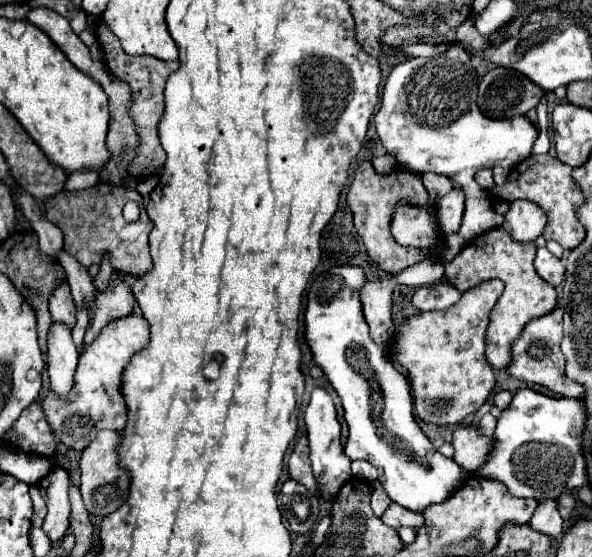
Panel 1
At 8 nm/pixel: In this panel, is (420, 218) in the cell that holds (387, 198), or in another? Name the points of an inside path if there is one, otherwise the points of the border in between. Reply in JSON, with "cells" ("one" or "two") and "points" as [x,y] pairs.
{"cells":"two","points":[[433,253],[428,250],[407,247],[397,243],[397,240],[391,233],[391,221],[395,209],[400,204],[409,204],[410,206],[435,211]]}

